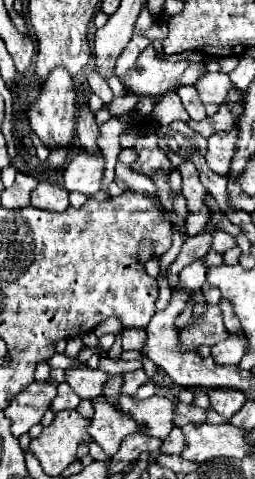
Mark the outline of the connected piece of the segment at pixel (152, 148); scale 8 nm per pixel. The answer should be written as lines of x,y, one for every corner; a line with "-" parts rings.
143,136
143,140
139,138
139,144
135,146
139,158
131,164
131,168
139,174
145,176
153,176
159,168
169,168
169,160
167,156
161,152
157,136

